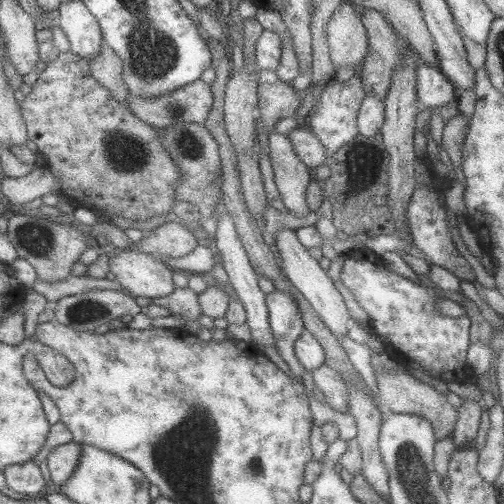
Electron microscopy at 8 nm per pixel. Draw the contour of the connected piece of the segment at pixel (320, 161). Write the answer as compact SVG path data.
M297 128L288 134L288 139L290 139L296 155L308 169L313 166L318 167L327 164L328 155L326 155L326 148L311 130L300 130L300 128Z

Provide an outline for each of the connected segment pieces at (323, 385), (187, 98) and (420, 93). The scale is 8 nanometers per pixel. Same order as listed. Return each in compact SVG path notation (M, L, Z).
M326 364L312 371L312 378L316 388L326 397L324 404L329 405L336 412L349 412L348 400L350 393L343 376Z
M202 79L185 84L183 87L170 91L169 93L154 95L153 97L142 98L132 94L128 90L127 96L128 109L140 121L146 122L146 125L155 127L156 130L166 129L178 123L200 123L204 124L207 120L210 110L212 110L213 94L211 85Z
M420 62L417 67L416 92L419 104L436 111L438 107L456 105L459 91L439 69Z

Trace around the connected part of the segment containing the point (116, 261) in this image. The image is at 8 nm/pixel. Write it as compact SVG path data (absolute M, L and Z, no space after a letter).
M129 249L113 250L108 264L115 280L134 297L160 298L175 291L173 270L150 254Z

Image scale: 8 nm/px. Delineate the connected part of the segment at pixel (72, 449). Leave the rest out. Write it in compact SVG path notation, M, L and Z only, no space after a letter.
M74 441L52 448L46 457L52 483L65 483L73 475L80 455L81 448Z

